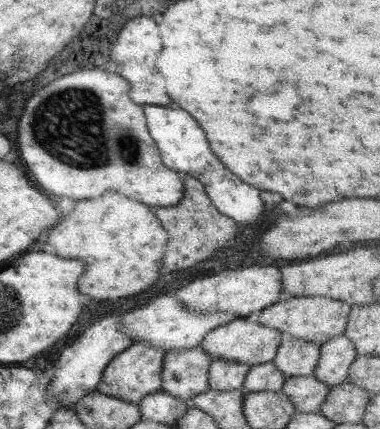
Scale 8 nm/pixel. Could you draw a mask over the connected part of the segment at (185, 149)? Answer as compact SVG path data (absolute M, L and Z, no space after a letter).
M149 104L141 105L148 135L154 140L160 161L165 168L180 175L187 175L198 180L204 186L204 192L212 206L220 214L232 218L238 224L250 224L262 212L262 202L258 198L258 190L240 182L234 174L230 174L210 152L204 132L198 124L180 108L160 108Z

